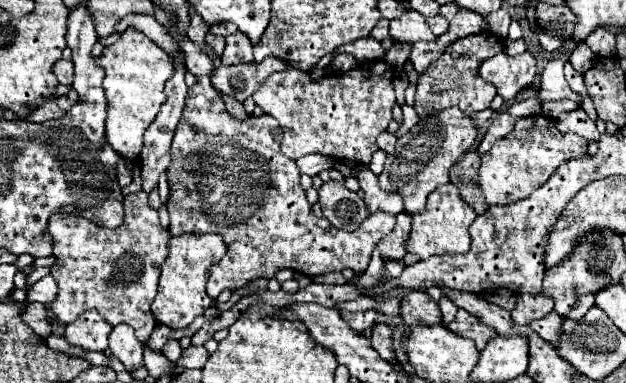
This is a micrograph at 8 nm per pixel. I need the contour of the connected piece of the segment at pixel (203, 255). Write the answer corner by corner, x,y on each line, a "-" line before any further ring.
180,234
170,240
170,254
162,264
158,294
152,302
152,314
168,328
186,328
196,316
202,316
214,302
206,294
210,268
226,254
226,244
220,234

